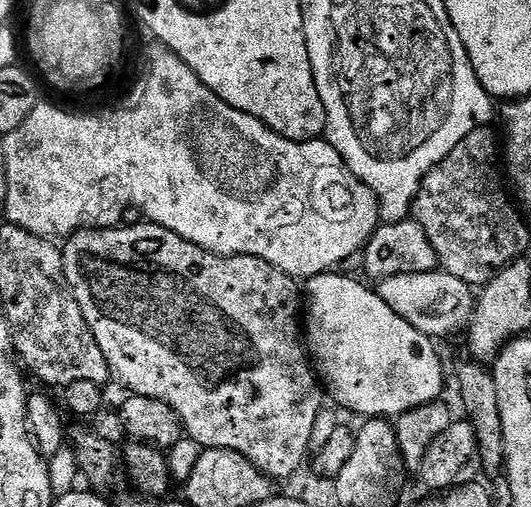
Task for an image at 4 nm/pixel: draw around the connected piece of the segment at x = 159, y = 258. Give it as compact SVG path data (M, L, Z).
M141 220L138 226L121 226L118 230L101 230L102 228L82 228L70 234L63 246L63 257L67 263L67 282L77 295L77 302L93 338L105 353L109 369L121 377L127 391L143 397L171 397L174 412L181 419L184 433L198 442L198 447L211 450L234 450L239 452L251 464L259 469L265 467L265 408L269 408L269 394L323 394L319 375L311 361L307 343L303 337L303 326L299 315L303 310L303 294L299 289L298 279L282 272L278 266L272 266L262 258L252 258L247 254L213 254L202 246L183 240L175 232L154 222Z

